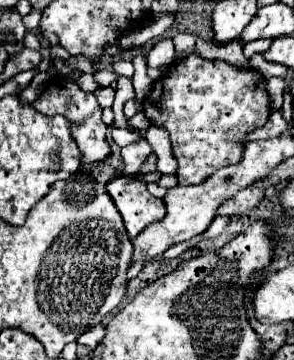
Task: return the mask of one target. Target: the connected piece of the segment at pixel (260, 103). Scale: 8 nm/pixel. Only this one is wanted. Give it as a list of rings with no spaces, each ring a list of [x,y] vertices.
[[[197,54],[187,56],[185,60],[179,60],[173,64],[173,70],[165,74],[161,80],[155,82],[153,90],[149,92],[149,98],[143,102],[143,112],[155,126],[163,126],[171,134],[173,144],[173,156],[177,158],[177,178],[179,184],[199,184],[215,170],[235,164],[243,158],[243,146],[235,144],[239,142],[247,132],[253,132],[255,128],[263,126],[271,114],[269,106],[269,94],[265,90],[265,80],[255,70],[239,70],[227,62],[217,60],[203,60]]]

